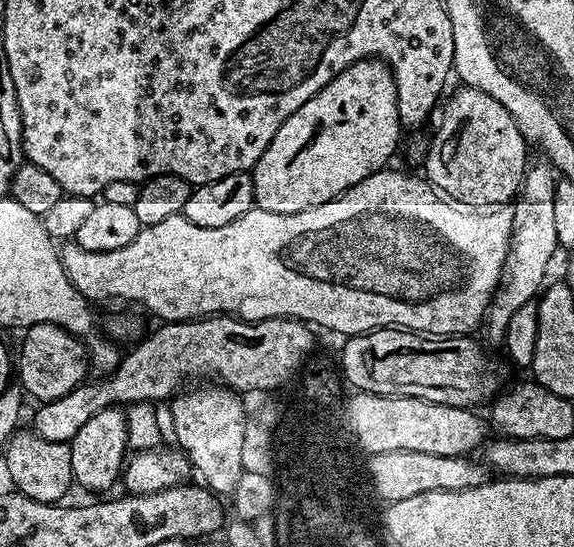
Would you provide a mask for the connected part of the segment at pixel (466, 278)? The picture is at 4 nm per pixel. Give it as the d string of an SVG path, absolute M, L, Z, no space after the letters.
M383 169L383 170L381 170L381 171L377 171L377 172L376 172L376 173L372 173L372 174L371 174L371 175L369 175L369 176L368 176L368 177L364 177L364 181L360 181L360 182L359 182L359 183L357 183L357 184L356 184L356 185L352 185L352 186L351 186L351 187L349 187L349 189L347 189L347 191L346 191L346 192L345 192L345 193L344 193L344 194L343 194L343 195L337 195L337 197L335 197L335 199L329 199L329 200L328 200L328 201L324 201L324 205L316 205L316 206L315 206L315 207L313 207L313 208L312 208L312 209L304 209L304 210L303 210L303 211L301 211L301 212L300 212L300 213L268 213L268 212L267 212L267 211L260 211L260 210L257 210L257 209L255 209L255 210L252 210L252 211L249 211L249 212L248 212L248 213L244 213L244 217L236 217L236 221L232 221L232 225L220 225L220 229L204 229L204 228L203 228L203 227L201 227L201 226L200 226L200 225L192 225L192 221L188 221L188 220L187 220L187 219L186 219L186 218L185 218L185 217L183 217L183 215L181 215L181 214L180 214L180 215L177 215L177 216L176 216L176 217L168 217L168 221L160 221L160 225L152 225L152 226L151 226L151 227L143 227L143 228L142 228L142 232L140 232L140 234L138 234L138 236L137 236L137 237L136 237L136 241L132 241L132 245L124 245L124 249L112 249L112 253L92 253L92 252L91 252L91 251L89 251L89 250L88 250L88 249L80 249L80 245L79 245L79 244L78 244L78 243L75 243L75 242L73 242L73 241L66 241L66 242L63 242L63 243L62 243L62 244L61 244L61 247L60 247L60 254L61 254L61 256L62 256L62 264L63 264L63 265L64 265L64 269L65 269L65 270L66 270L66 272L67 272L67 273L68 273L68 277L69 277L69 278L70 278L70 280L71 280L71 281L72 281L72 285L76 285L76 289L77 289L77 290L78 290L78 291L79 291L79 292L80 292L80 293L81 293L81 294L82 294L82 296L84 296L84 298L86 298L86 300L87 300L87 301L89 301L89 302L90 302L90 303L91 303L91 304L94 304L94 305L99 305L99 304L98 304L98 303L106 303L106 302L108 302L108 301L109 301L109 299L123 299L123 301L124 301L124 302L126 302L126 303L135 303L135 305L136 305L136 306L138 306L138 307L143 307L143 309L144 309L144 310L146 310L146 311L151 311L151 313L152 313L152 314L154 314L154 315L155 315L155 317L156 317L156 318L158 318L158 321L185 321L185 320L187 320L187 319L201 319L201 318L203 318L203 317L209 317L209 316L212 316L212 315L228 315L228 316L231 316L231 317L237 317L237 318L240 318L240 319L244 319L244 320L247 320L247 321L257 321L257 320L259 320L259 319L300 319L300 320L302 320L302 322L303 322L303 323L305 323L305 324L307 324L307 325L315 325L315 324L314 324L314 323L319 323L319 325L320 325L320 326L322 326L322 327L327 327L327 329L328 329L328 330L330 330L330 331L339 331L339 333L340 333L340 334L342 334L342 337L349 337L349 336L351 336L351 335L360 335L360 334L363 334L363 333L365 333L365 332L367 332L367 331L377 331L377 330L379 330L379 329L390 329L390 328L393 328L393 327L395 327L395 328L398 328L398 329L405 329L405 330L408 330L408 331L416 331L416 332L419 332L419 333L425 333L425 334L428 334L428 335L433 335L433 336L435 336L435 337L445 337L445 336L448 336L448 335L460 335L460 336L465 336L465 335L466 335L466 334L467 334L467 333L474 333L474 332L470 332L470 331L474 331L474 330L476 330L476 329L477 329L477 327L478 327L478 330L479 330L479 327L480 327L480 324L481 324L481 323L482 323L482 322L483 322L483 320L485 320L485 318L486 318L486 312L487 312L487 311L489 311L489 309L490 309L490 301L491 301L491 298L492 298L492 296L493 296L493 294L494 294L494 292L495 292L495 291L497 291L497 289L498 289L498 285L499 285L499 283L501 283L501 282L502 282L502 267L503 267L503 266L504 266L504 264L505 264L505 263L506 263L506 255L507 255L507 253L509 253L509 252L510 252L510 232L511 232L511 231L513 231L513 230L514 230L514 212L513 212L513 210L510 210L510 209L479 209L479 208L477 208L477 207L468 207L468 206L466 206L466 204L465 204L465 203L455 203L455 202L453 202L453 201L451 201L451 200L450 200L450 199L449 199L449 198L447 198L447 196L445 196L445 195L443 195L443 194L441 194L441 193L439 193L439 192L438 192L438 190L436 190L436 188L434 188L434 187L433 187L433 186L432 186L432 185L431 185L431 183L430 183L430 182L429 182L429 181L427 181L427 180L426 180L426 179L425 179L425 178L423 178L423 176L422 176L422 175L421 175L421 174L418 174L418 175L419 175L419 176L418 176L418 175L409 175L409 173L408 173L408 172L406 172L406 171L390 171L390 170L391 170L391 169Z

